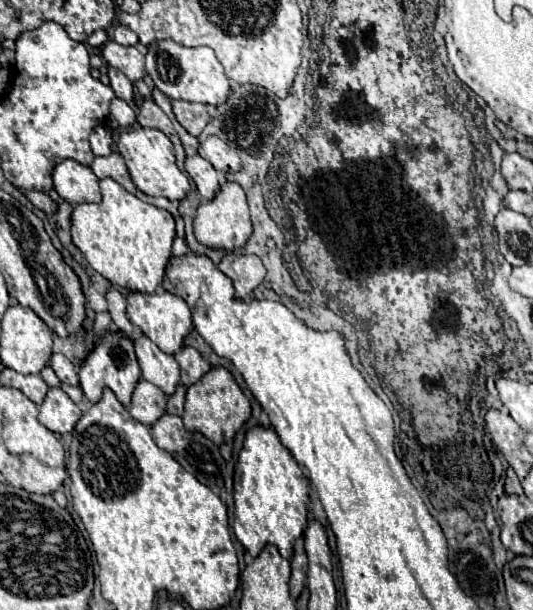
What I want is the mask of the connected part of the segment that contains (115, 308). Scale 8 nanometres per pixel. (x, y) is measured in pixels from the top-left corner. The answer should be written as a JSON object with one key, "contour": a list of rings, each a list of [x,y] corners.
{"contour":[[[109,288],[107,294],[105,294],[105,298],[107,298],[107,304],[109,304],[109,314],[111,314],[113,322],[117,324],[117,328],[123,330],[127,336],[131,336],[131,328],[133,326],[131,326],[131,322],[125,316],[125,304],[127,304],[125,296],[119,290]]]}

